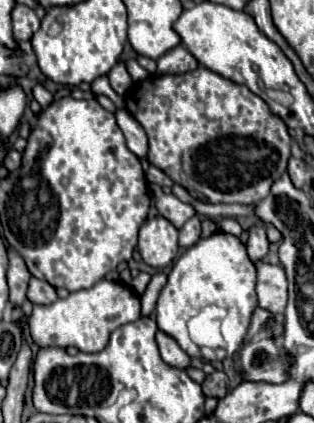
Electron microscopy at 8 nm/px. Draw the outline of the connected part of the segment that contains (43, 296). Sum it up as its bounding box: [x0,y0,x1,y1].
[27,278,57,304]

